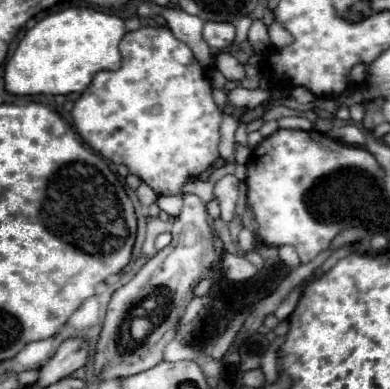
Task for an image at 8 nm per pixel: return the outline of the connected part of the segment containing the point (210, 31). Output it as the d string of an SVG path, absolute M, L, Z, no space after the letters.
M208 21L208 23L204 23L202 35L204 35L204 41L208 45L212 45L212 49L222 49L234 41L236 29L234 29L234 25L228 25L228 23Z

